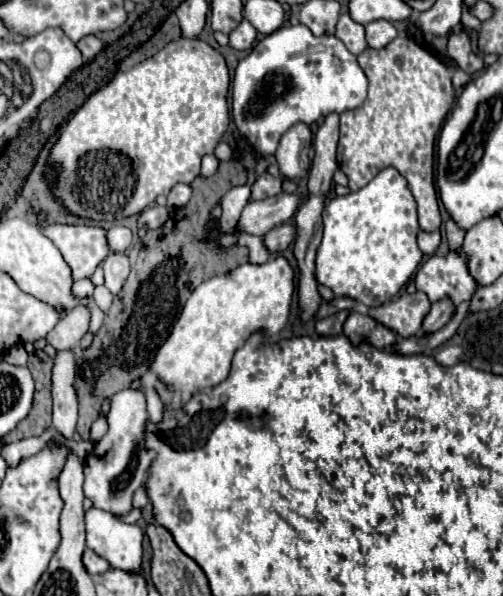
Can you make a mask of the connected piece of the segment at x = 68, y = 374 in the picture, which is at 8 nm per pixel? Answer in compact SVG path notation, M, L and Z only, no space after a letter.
M72 349L58 351L52 359L52 399L54 399L54 421L52 427L64 437L72 437L78 421L78 397L74 389L76 357Z

